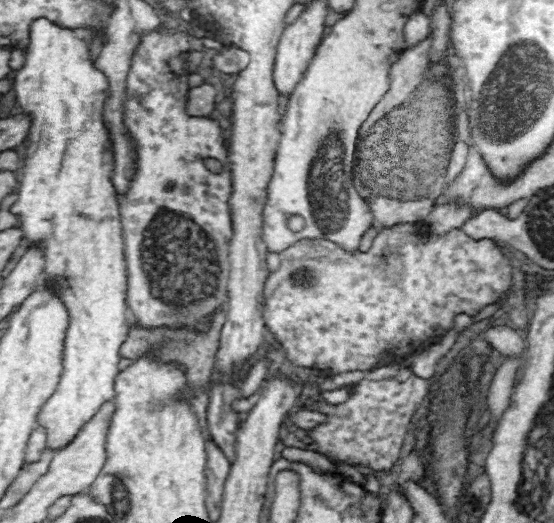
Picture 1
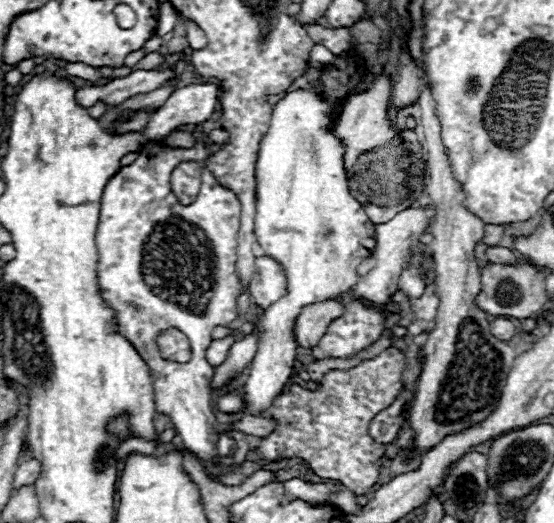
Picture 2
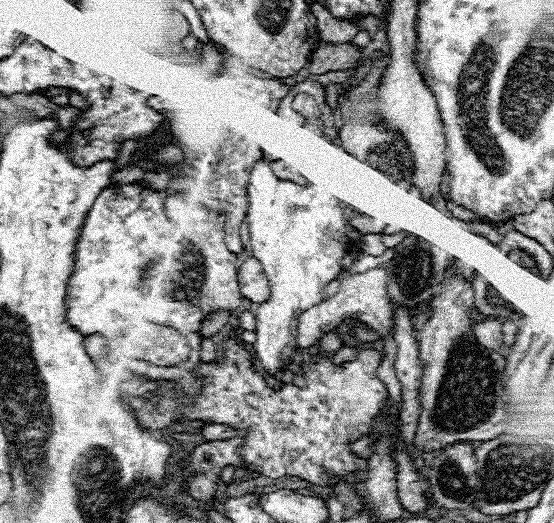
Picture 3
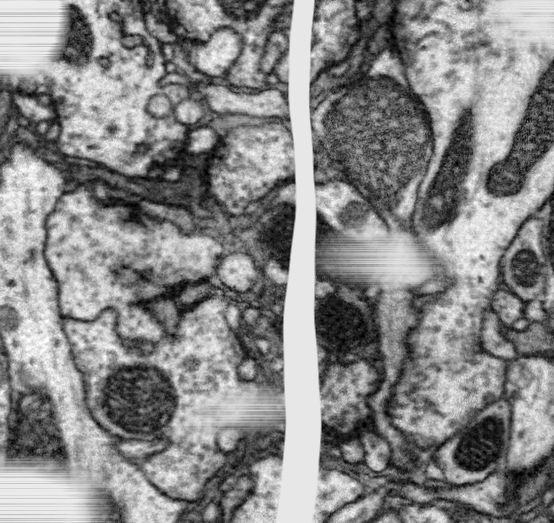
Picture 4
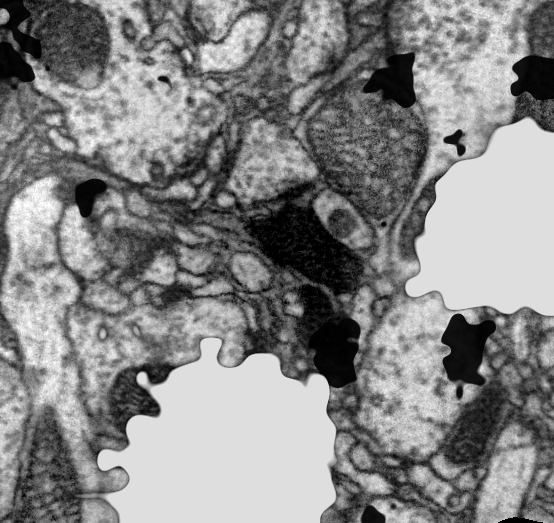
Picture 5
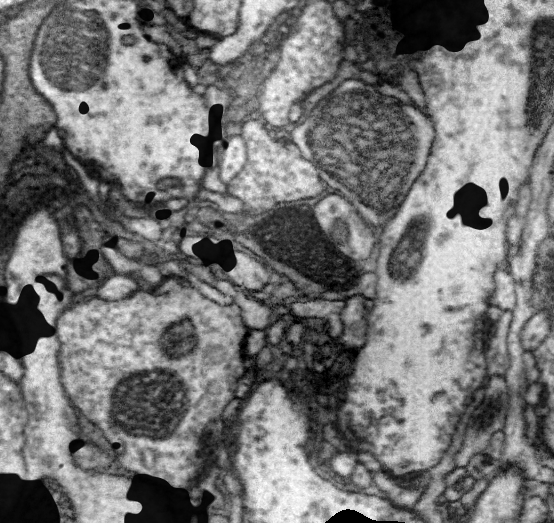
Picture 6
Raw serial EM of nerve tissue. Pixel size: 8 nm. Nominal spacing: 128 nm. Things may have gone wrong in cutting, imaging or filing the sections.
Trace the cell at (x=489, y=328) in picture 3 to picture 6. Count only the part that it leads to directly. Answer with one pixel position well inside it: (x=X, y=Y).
(x=504, y=298)

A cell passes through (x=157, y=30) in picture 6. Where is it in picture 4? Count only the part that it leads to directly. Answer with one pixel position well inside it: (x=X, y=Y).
(x=160, y=31)

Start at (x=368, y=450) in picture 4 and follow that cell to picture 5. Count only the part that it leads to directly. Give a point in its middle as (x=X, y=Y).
(x=362, y=456)

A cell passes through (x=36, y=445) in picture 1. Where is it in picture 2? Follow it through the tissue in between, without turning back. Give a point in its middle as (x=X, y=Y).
(x=27, y=473)

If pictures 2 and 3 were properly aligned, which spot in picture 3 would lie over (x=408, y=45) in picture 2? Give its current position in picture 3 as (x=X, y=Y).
(x=418, y=25)

